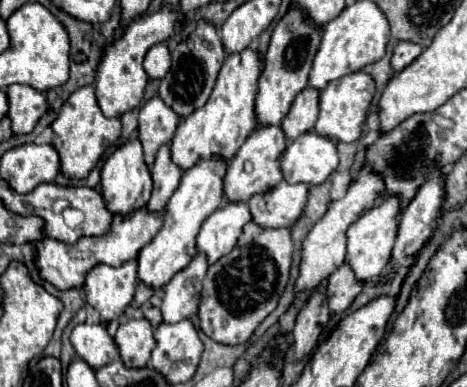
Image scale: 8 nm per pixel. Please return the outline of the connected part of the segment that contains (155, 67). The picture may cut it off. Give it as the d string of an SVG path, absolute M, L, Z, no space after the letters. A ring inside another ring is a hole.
M164 42L152 46L144 58L144 70L150 78L164 78L170 70L170 52Z

